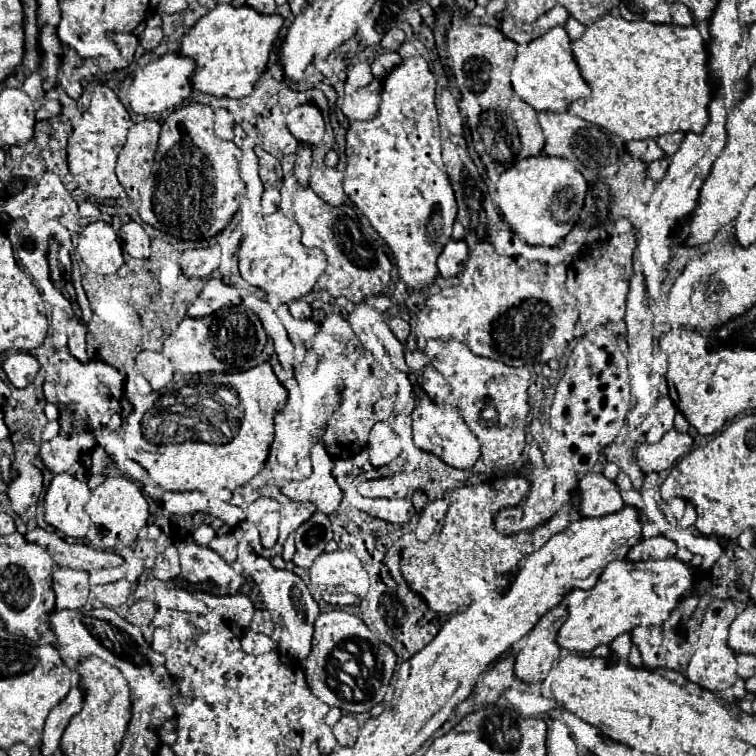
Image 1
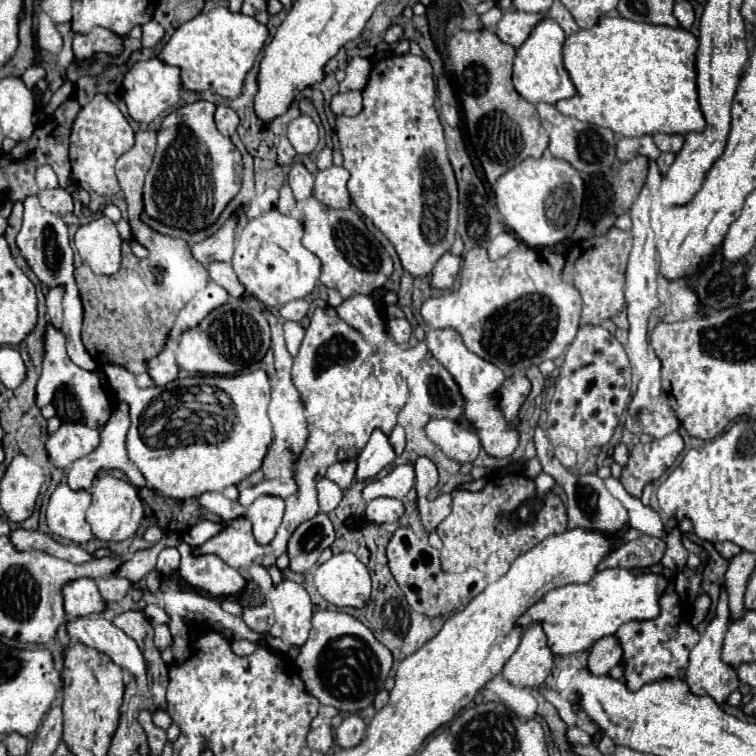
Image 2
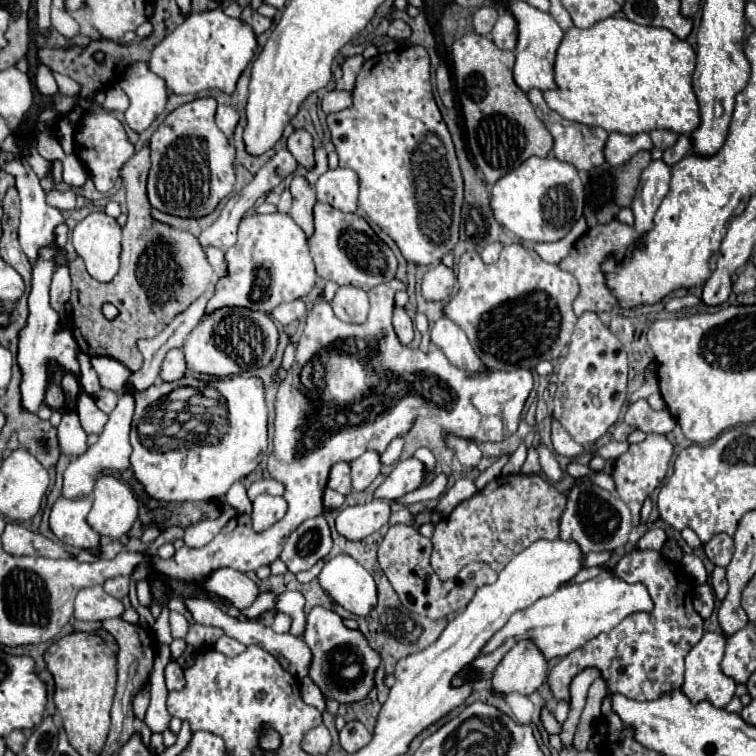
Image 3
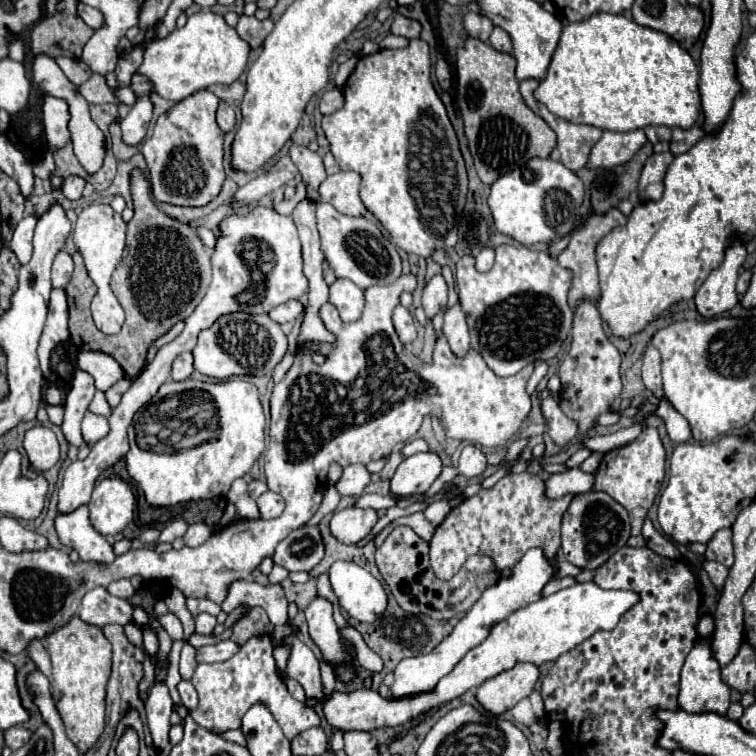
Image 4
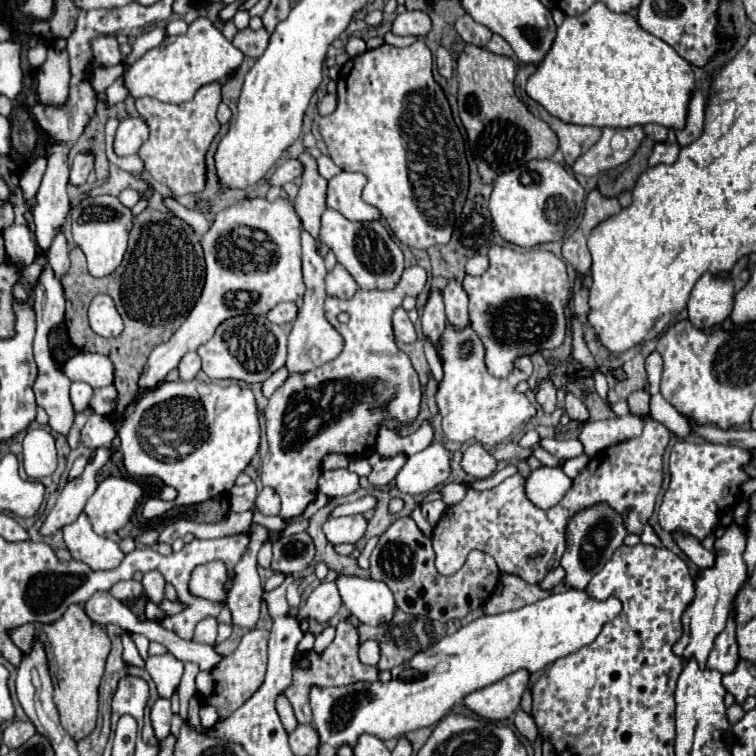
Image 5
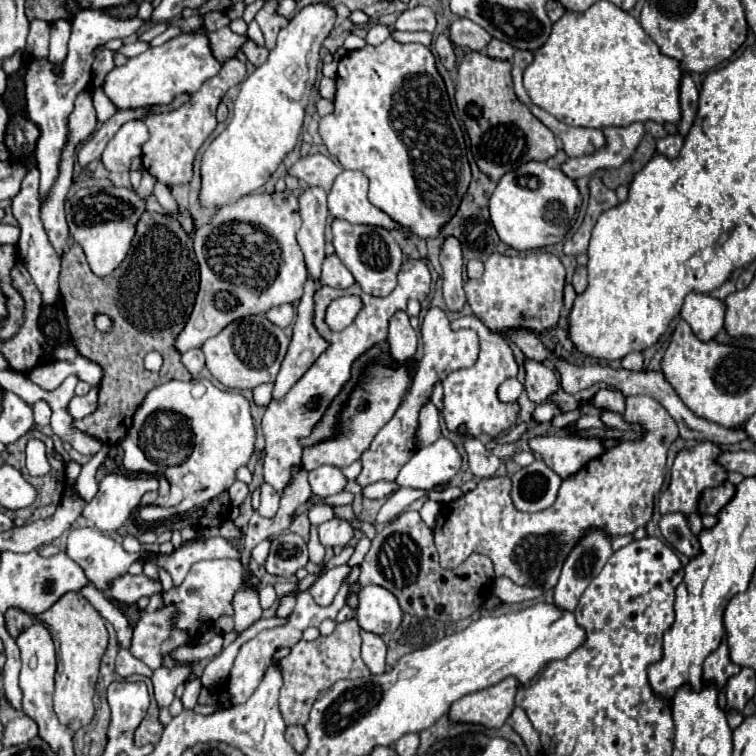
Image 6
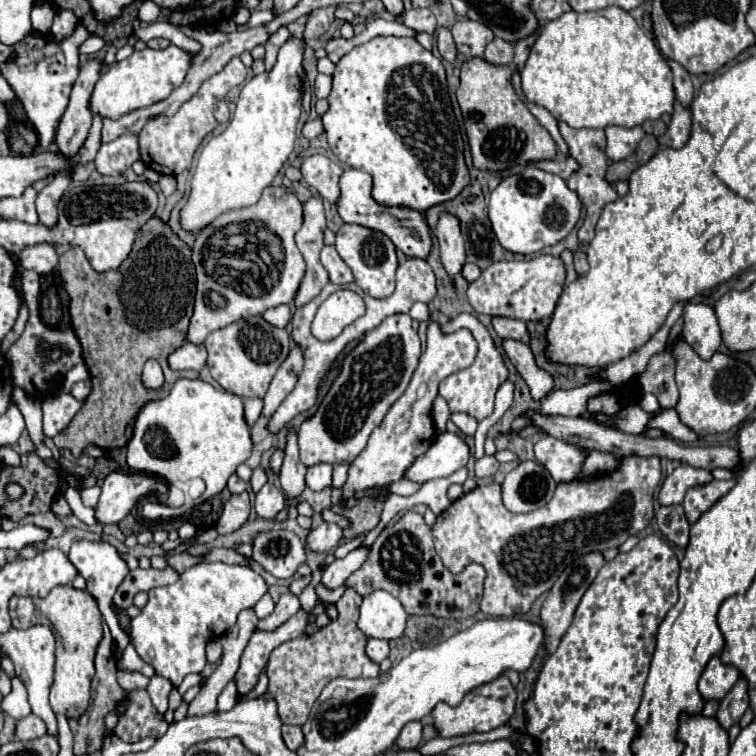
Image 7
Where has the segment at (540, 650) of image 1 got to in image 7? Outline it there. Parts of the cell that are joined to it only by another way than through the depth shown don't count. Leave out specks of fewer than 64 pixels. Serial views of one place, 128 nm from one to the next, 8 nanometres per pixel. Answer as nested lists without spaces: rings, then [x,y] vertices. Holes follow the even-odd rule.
[[[496,678],[488,684],[482,684],[470,690],[456,708],[450,708],[444,702],[436,704],[436,708],[432,710],[432,720],[434,720],[434,728],[438,736],[442,738],[466,736],[470,732],[490,732],[498,726],[504,726],[514,714],[514,708],[516,708],[516,690],[512,682],[508,678]]]

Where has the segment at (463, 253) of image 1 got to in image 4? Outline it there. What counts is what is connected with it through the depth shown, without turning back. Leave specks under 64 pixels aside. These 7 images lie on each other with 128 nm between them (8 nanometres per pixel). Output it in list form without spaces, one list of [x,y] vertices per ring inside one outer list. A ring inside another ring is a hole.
[[[438,274],[424,288],[422,306],[424,306],[426,318],[434,318],[446,306],[446,302],[448,302],[448,288],[446,288],[444,278]]]

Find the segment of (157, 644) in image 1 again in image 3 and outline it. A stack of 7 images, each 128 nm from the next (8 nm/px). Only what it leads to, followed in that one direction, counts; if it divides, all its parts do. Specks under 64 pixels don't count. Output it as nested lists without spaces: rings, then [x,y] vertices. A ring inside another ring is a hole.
[[[166,606],[160,612],[160,616],[158,616],[158,620],[156,620],[156,624],[154,624],[152,630],[154,630],[154,636],[156,636],[158,642],[162,642],[162,644],[170,644],[172,642],[170,628],[168,628],[168,608]]]

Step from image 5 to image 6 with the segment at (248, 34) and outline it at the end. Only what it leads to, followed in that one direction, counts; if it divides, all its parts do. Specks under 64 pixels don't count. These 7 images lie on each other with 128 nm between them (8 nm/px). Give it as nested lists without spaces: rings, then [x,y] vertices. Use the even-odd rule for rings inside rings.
[[[248,40],[248,44],[244,46],[244,54],[246,54],[246,58],[248,58],[254,66],[264,64],[264,62],[266,62],[266,58],[268,58],[268,50],[266,50],[266,48],[256,46],[252,40]]]

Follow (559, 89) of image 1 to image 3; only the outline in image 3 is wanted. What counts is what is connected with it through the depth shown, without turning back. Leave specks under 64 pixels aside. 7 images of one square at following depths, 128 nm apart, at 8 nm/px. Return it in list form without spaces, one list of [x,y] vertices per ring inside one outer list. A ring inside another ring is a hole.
[[[512,2],[506,6],[508,12],[516,20],[516,30],[518,30],[518,44],[516,44],[516,66],[514,66],[514,80],[516,84],[528,92],[530,88],[556,88],[554,84],[554,58],[558,44],[564,36],[562,28],[558,22],[552,18],[552,14],[542,12],[538,8],[532,8],[528,2]]]

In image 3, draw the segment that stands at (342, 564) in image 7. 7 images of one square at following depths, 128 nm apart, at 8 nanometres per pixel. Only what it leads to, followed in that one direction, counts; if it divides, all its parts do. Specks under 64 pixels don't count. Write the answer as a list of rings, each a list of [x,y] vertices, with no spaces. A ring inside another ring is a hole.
[[[314,606],[306,620],[304,640],[314,654],[308,676],[322,690],[324,698],[332,698],[344,704],[366,698],[366,694],[374,686],[374,670],[380,666],[380,658],[376,650],[372,650],[370,644],[364,640],[362,632],[344,628],[342,618],[334,610]]]

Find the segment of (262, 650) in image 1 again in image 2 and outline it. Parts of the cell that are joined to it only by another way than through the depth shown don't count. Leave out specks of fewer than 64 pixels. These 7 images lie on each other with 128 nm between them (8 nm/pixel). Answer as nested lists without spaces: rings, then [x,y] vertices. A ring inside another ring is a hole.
[[[234,640],[230,642],[230,646],[232,646],[232,652],[236,652],[238,656],[246,656],[246,654],[252,654],[260,644],[252,644],[248,640]]]

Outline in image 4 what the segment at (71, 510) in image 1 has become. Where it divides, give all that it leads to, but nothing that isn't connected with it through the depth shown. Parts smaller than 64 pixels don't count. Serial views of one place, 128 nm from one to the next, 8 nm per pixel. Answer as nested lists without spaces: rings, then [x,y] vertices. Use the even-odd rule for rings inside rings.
[[[80,506],[70,514],[58,514],[56,532],[64,546],[80,554],[80,560],[110,564],[116,558],[112,544],[92,528],[86,506]]]

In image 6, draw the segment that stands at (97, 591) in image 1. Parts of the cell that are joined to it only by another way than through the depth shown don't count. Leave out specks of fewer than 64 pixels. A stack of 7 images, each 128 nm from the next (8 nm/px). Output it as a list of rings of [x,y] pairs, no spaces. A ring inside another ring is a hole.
[[[124,574],[124,576],[120,576],[120,580],[116,580],[116,584],[112,584],[110,598],[118,600],[122,604],[136,604],[138,598],[152,596],[156,592],[162,592],[160,580],[152,580],[144,574],[138,574],[138,576]]]

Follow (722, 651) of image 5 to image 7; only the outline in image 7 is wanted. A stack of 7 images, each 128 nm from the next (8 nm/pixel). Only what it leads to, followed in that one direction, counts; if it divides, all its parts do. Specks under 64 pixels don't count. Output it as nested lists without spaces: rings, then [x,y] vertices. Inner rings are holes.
[[[714,656],[700,676],[698,690],[704,700],[722,700],[738,682],[738,678],[740,674],[734,666],[726,666],[718,656]]]

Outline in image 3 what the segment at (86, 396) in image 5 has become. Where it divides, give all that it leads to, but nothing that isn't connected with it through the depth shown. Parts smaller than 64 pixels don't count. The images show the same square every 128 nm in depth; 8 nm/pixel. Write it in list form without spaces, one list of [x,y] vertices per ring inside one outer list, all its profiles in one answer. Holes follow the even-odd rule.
[[[84,352],[78,354],[78,360],[80,360],[80,386],[82,386],[82,392],[88,394],[88,396],[94,396],[100,390],[98,376],[96,376],[94,368],[88,364],[90,358]],[[66,412],[58,426],[58,442],[64,454],[80,456],[88,450],[86,446],[86,432],[80,426],[76,412]]]

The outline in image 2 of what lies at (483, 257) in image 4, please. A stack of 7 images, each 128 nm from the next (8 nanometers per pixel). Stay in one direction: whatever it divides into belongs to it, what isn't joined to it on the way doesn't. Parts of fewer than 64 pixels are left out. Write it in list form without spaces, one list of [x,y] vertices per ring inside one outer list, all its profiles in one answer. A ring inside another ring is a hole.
[[[502,232],[502,234],[498,234],[498,236],[490,242],[490,246],[488,246],[488,258],[490,258],[490,260],[498,260],[498,258],[502,258],[504,254],[508,254],[510,250],[514,250],[516,246],[520,246],[520,242],[518,242],[512,234]]]

